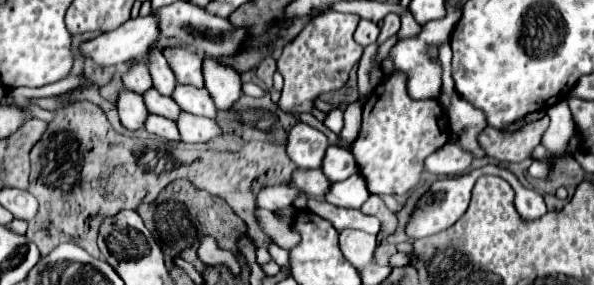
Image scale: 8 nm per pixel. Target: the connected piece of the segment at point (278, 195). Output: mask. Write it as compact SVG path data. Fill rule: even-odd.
M265 186L261 188L261 192L257 194L257 206L259 208L269 208L269 210L277 210L277 208L285 208L291 206L293 200L297 196L297 190L291 186Z

